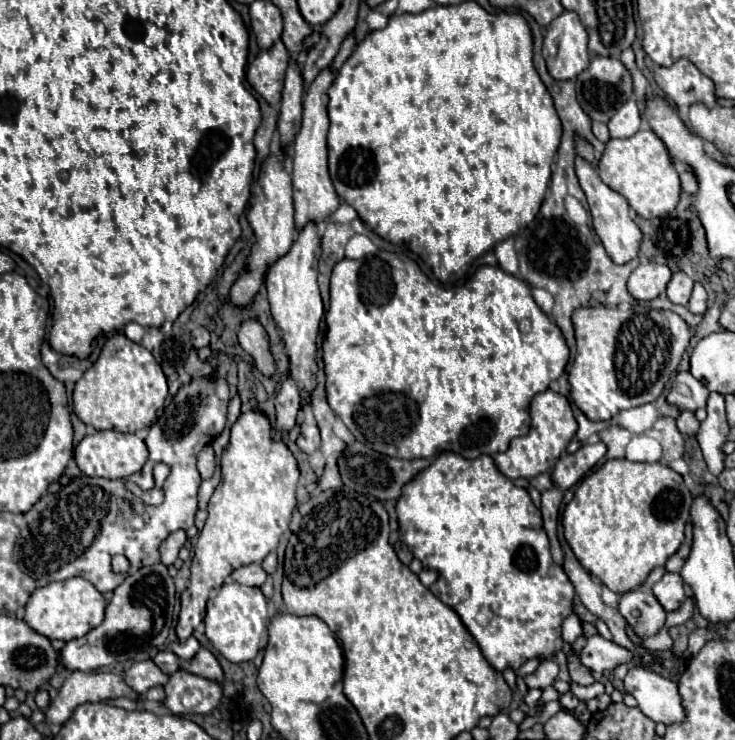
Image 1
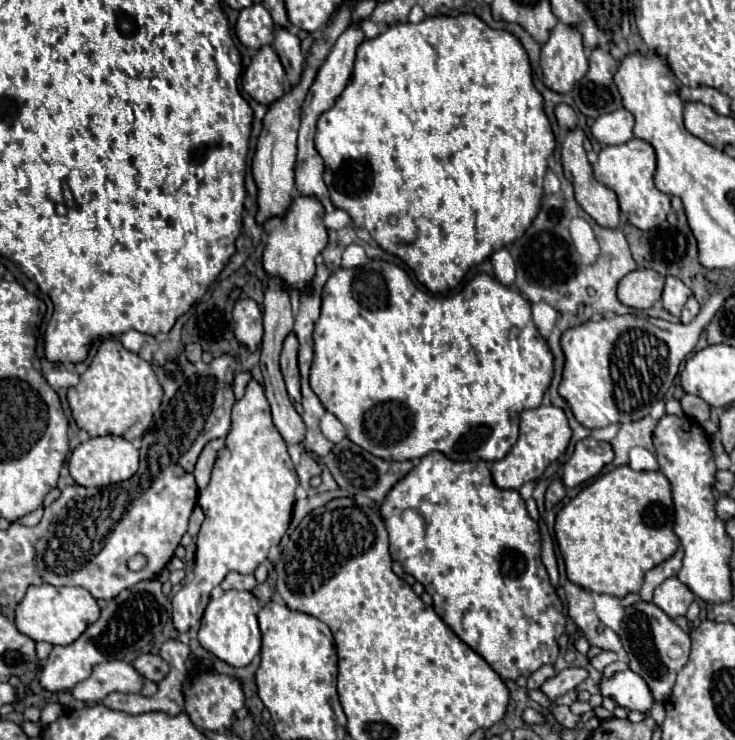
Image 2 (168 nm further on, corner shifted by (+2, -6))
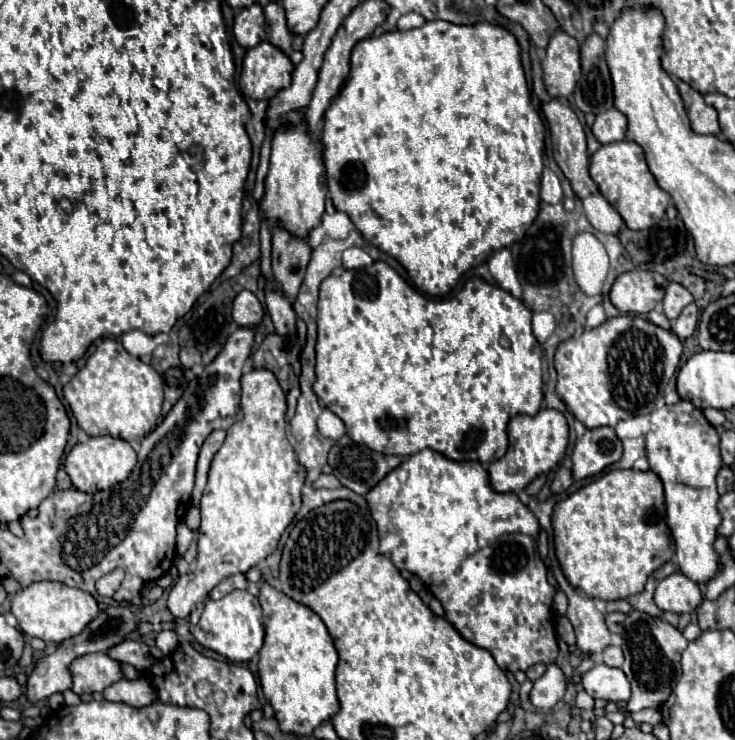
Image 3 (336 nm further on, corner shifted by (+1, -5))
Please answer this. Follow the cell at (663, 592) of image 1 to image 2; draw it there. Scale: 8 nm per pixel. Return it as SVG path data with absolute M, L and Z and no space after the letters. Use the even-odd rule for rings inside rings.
M678 578L664 580L656 590L654 590L654 604L662 608L670 618L684 616L690 602L694 600L694 594L690 588L686 588Z

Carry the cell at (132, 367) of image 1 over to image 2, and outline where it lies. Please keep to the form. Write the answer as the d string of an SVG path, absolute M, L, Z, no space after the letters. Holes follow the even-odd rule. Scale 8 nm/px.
M108 338L100 344L92 364L80 376L80 382L68 390L68 404L76 424L90 436L122 436L126 440L142 438L154 412L162 402L162 386L152 366L138 354L126 350L120 340Z

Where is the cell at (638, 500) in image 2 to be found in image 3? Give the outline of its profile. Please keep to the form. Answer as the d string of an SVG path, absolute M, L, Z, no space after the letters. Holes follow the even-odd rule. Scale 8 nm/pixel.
M613 469L553 507L553 543L561 571L573 587L603 601L643 591L647 577L667 563L675 545L665 523L663 483L653 471Z

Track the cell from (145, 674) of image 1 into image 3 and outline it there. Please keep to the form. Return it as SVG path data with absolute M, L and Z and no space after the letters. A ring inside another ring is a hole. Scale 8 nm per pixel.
M87 653L73 659L71 667L73 677L73 693L91 695L95 691L103 691L111 683L123 679L119 663L105 653Z

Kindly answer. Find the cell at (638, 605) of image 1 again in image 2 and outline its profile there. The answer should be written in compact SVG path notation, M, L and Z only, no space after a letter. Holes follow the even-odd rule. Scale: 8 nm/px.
M636 602L626 608L626 616L618 630L618 636L628 654L630 670L638 672L652 690L656 702L666 702L676 682L676 674L686 664L690 654L690 636L678 628L656 604L652 602Z

